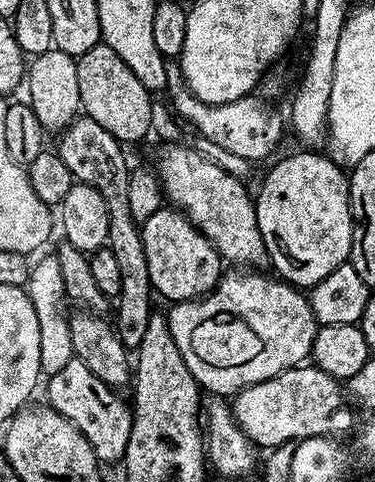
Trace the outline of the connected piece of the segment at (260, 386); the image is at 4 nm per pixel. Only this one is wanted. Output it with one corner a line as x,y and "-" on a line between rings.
313,364
295,366
281,372
278,378
261,380
245,387
234,395
230,408
235,423
259,448
286,447
304,438
343,436
339,434
356,429
356,411
349,405
344,387

